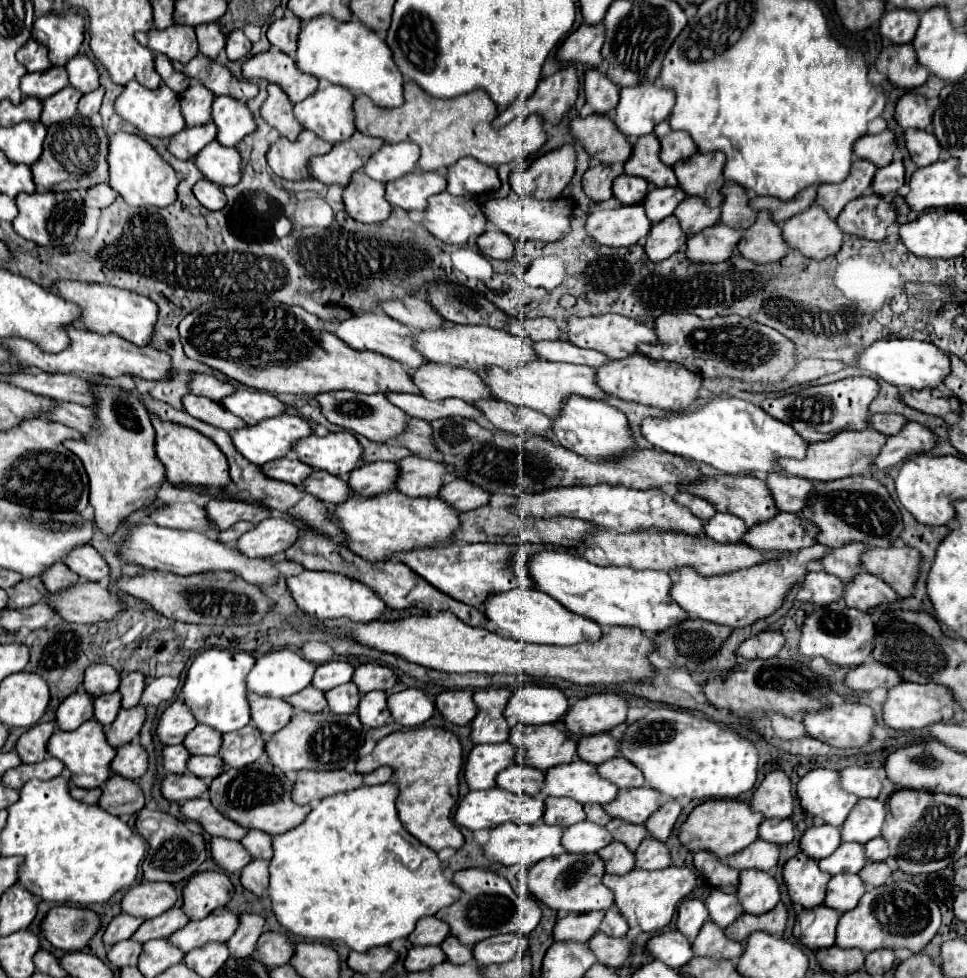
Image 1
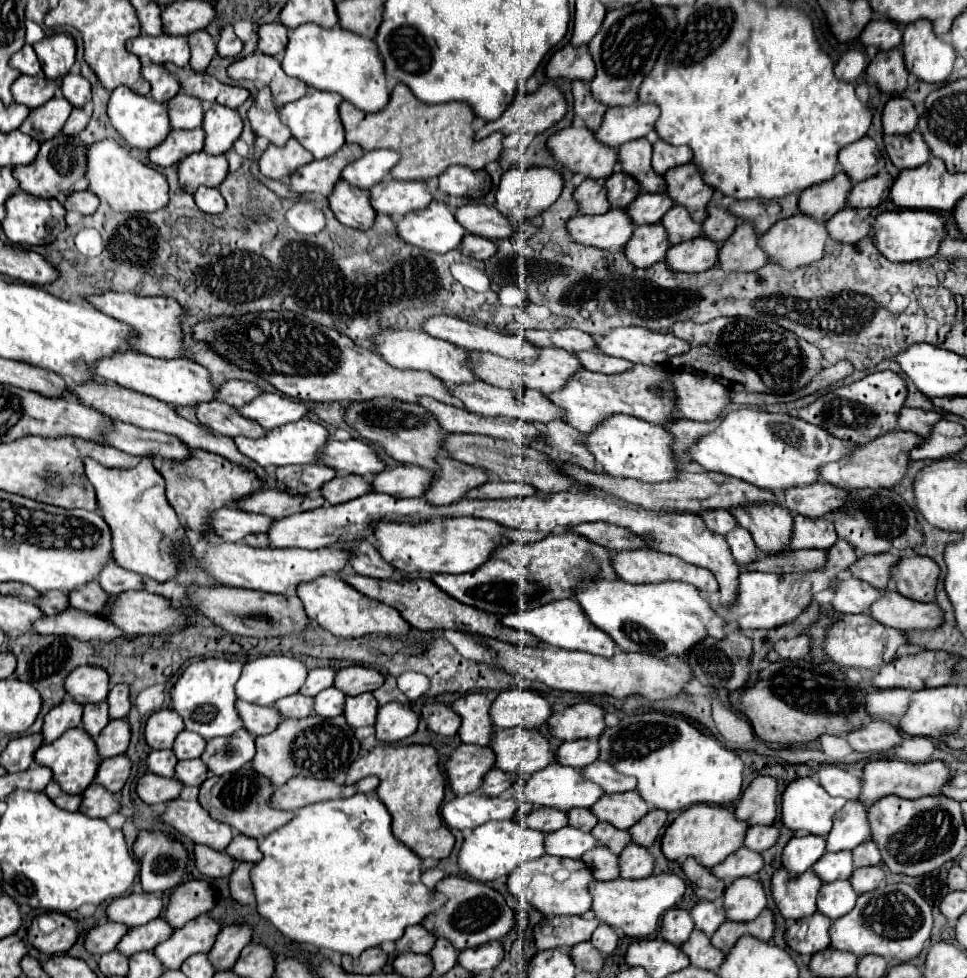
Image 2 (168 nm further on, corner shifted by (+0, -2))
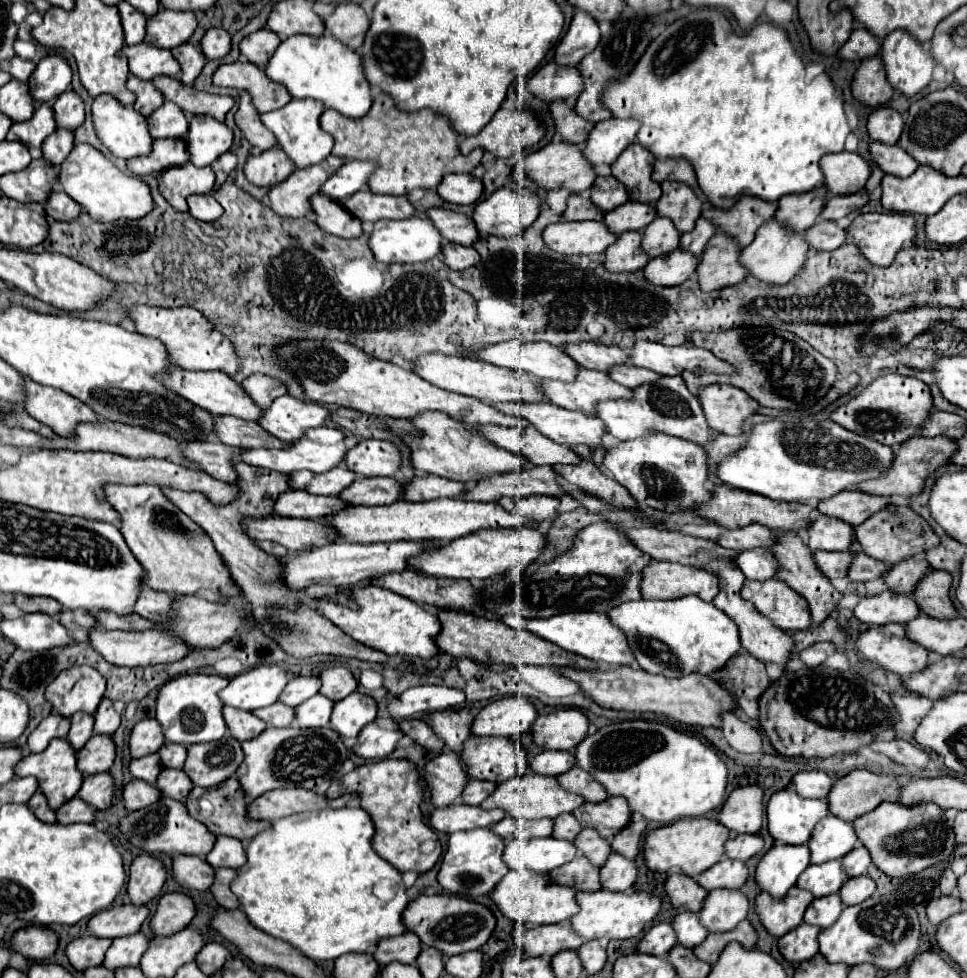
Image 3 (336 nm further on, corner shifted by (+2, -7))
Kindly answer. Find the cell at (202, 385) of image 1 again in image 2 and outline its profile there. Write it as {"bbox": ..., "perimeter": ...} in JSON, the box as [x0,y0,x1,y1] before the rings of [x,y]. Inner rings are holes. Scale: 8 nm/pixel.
{"bbox":[216,380,260,408],"perimeter":[[[228,380],[218,388],[216,400],[238,408],[238,406],[244,406],[246,402],[250,402],[256,394],[260,394],[256,384],[244,382],[244,380]]]}

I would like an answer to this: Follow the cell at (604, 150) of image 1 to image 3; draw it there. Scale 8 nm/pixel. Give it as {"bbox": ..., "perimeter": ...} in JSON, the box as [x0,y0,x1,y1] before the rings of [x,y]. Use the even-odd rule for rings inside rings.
{"bbox":[524,143,596,193],"perimeter":[[[548,143],[546,147],[542,147],[536,153],[530,153],[524,163],[524,173],[528,179],[532,179],[538,187],[550,191],[550,189],[568,189],[570,193],[582,193],[586,189],[592,187],[596,175],[590,163],[586,163],[586,159],[582,157],[582,151],[576,145],[570,143]]]}

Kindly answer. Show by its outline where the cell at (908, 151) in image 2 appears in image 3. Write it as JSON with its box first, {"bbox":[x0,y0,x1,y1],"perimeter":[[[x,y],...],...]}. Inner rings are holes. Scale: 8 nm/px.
{"bbox":[870,141,918,177],"perimeter":[[[874,141],[870,143],[870,157],[884,173],[894,177],[908,177],[918,167],[900,145],[882,145],[880,141]]]}

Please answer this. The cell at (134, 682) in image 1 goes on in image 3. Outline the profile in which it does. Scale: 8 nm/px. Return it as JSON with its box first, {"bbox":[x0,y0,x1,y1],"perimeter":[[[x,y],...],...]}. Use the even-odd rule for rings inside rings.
{"bbox":[94,699,120,735],"perimeter":[[[102,699],[94,715],[94,733],[96,735],[114,735],[120,725],[120,713],[114,709],[110,699]]]}

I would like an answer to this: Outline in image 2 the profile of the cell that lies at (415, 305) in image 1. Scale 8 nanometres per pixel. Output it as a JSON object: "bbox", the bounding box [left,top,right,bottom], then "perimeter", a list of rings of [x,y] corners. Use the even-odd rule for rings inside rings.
{"bbox":[422,316,536,362],"perimeter":[[[430,316],[422,324],[422,330],[466,350],[482,350],[508,358],[512,356],[522,362],[532,362],[536,358],[536,348],[524,336],[494,332],[482,324],[472,324],[454,316]]]}

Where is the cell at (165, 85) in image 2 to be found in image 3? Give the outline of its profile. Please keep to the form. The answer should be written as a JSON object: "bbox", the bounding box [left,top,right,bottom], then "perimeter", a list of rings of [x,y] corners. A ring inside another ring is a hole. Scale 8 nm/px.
{"bbox":[126,75,164,117],"perimeter":[[[130,75],[126,81],[126,87],[136,95],[136,103],[132,107],[138,109],[144,117],[152,115],[164,101],[162,93],[156,91],[152,81],[142,81],[142,79],[136,79],[134,75]]]}

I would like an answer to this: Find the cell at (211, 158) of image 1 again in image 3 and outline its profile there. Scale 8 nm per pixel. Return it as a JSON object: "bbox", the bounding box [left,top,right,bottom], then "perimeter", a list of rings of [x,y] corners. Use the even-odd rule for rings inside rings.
{"bbox":[158,163,214,211],"perimeter":[[[192,163],[170,167],[158,175],[158,191],[174,211],[186,211],[186,197],[194,193],[208,193],[214,185],[214,171],[210,167],[194,167]]]}

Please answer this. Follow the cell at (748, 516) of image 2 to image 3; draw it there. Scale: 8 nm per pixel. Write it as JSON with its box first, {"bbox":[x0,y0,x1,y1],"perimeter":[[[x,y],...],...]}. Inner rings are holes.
{"bbox":[772,531,842,625],"perimeter":[[[776,531],[776,533],[782,537],[780,543],[772,547],[772,553],[780,561],[778,579],[788,583],[796,593],[800,593],[808,601],[808,607],[810,607],[810,613],[812,613],[812,621],[814,621],[814,625],[820,625],[838,607],[838,603],[842,599],[842,593],[832,587],[830,579],[826,579],[822,575],[822,571],[818,571],[818,565],[812,559],[812,551],[802,543],[798,533],[782,533],[782,531]]]}

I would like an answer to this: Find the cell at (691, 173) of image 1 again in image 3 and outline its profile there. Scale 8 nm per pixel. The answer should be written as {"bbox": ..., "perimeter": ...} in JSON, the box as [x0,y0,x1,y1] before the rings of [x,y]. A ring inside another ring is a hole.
{"bbox":[656,181,702,233],"perimeter":[[[678,181],[662,183],[662,197],[656,203],[656,213],[660,217],[668,217],[680,233],[692,231],[700,211],[702,203],[688,185]]]}

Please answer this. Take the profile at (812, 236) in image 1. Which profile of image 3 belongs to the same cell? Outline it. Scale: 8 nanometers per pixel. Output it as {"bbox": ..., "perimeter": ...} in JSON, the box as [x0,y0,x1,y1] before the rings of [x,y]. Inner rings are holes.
{"bbox":[738,221,808,285],"perimeter":[[[766,221],[754,241],[744,247],[740,251],[740,257],[738,261],[746,267],[746,271],[750,275],[754,275],[756,279],[764,281],[764,283],[774,283],[774,285],[784,285],[788,283],[804,265],[806,261],[806,251],[808,251],[808,243],[804,239],[804,233],[796,233],[796,231],[790,231],[790,229],[784,229],[782,225],[778,225],[776,221]]]}

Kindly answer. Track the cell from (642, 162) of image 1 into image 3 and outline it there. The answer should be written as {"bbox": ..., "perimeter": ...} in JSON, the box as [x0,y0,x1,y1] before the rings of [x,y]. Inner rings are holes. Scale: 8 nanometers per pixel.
{"bbox":[612,143,662,205],"perimeter":[[[634,143],[612,163],[612,175],[626,185],[628,197],[632,201],[654,205],[660,199],[662,191],[660,185],[650,179],[652,167],[654,157],[650,155],[650,151]]]}

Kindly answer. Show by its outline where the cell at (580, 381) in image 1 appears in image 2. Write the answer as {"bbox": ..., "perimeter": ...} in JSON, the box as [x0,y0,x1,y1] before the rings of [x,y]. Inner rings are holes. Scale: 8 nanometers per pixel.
{"bbox":[548,364,678,432],"perimeter":[[[634,364],[632,370],[612,376],[580,368],[568,378],[564,388],[548,394],[548,400],[562,410],[562,420],[580,432],[590,432],[608,414],[630,414],[652,424],[666,424],[678,418],[672,386],[668,384],[666,374],[668,370],[662,366],[652,368],[644,364]]]}

